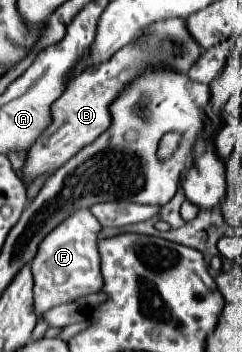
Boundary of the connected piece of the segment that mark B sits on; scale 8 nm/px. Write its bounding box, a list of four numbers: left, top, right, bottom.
[21,19,201,185]

